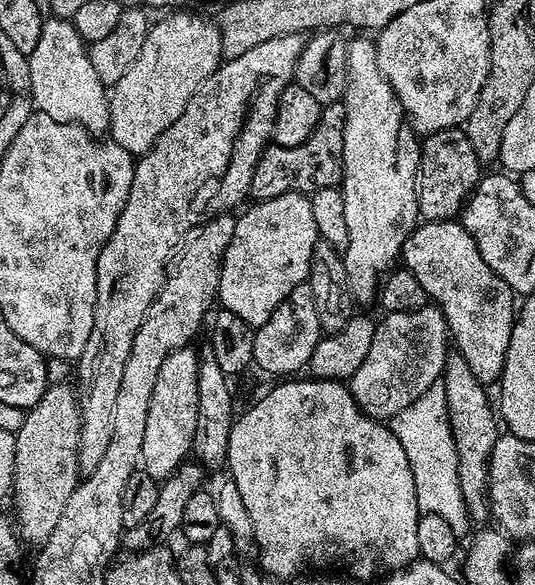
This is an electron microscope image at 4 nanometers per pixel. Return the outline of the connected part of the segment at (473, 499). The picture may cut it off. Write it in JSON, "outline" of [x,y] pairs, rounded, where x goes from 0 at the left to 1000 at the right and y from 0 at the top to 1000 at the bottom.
{"outline":[[[852,602],[837,603],[824,655],[836,680],[839,726],[850,756],[860,843],[865,844],[879,891],[903,896],[918,882],[912,858],[914,786],[918,769],[936,744],[929,708],[923,696],[920,701],[914,694],[908,662],[888,646],[871,615]]]}

